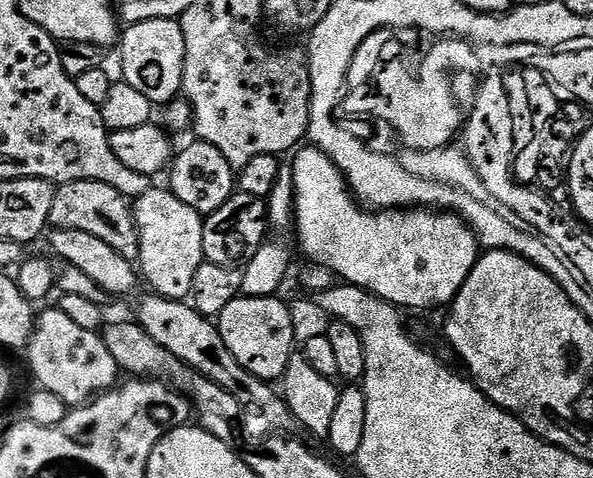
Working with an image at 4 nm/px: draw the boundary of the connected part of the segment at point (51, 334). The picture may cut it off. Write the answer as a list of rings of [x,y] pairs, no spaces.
[[[54,306],[47,312],[39,311],[34,321],[34,332],[30,342],[24,349],[24,355],[30,359],[30,368],[39,380],[41,387],[47,392],[56,394],[67,406],[85,404],[87,400],[104,392],[109,392],[120,380],[120,369],[116,358],[112,358],[112,350],[108,350],[105,339],[98,332],[84,330],[84,326],[76,326],[68,314],[64,314],[61,307]]]

